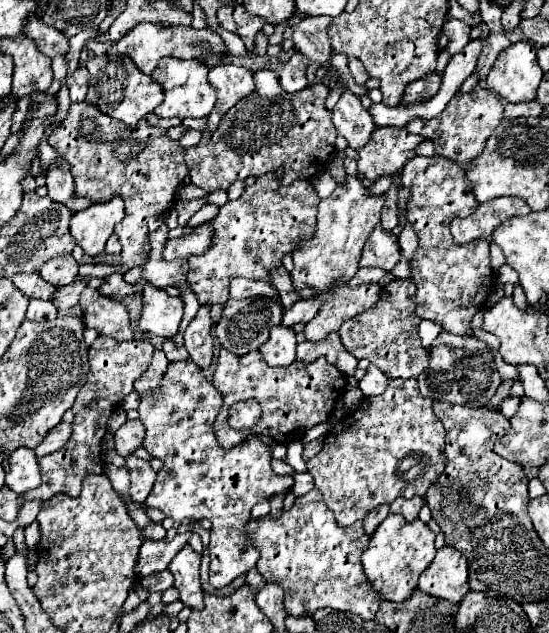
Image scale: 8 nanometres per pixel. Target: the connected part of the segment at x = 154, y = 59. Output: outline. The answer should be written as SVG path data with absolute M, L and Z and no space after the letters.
M139 23L129 33L125 33L117 43L113 43L107 53L129 55L143 73L151 75L153 69L157 67L159 59L163 59L163 57L201 61L205 55L217 55L217 53L225 53L225 51L227 49L225 49L223 39L209 29L193 29L193 27L181 27L181 25L179 27L159 27L153 23Z

